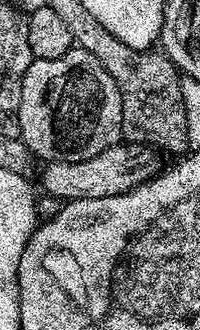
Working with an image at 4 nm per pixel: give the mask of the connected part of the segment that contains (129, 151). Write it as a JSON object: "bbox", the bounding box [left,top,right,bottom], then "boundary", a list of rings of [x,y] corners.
{"bbox":[42,143,164,203],"boundary":[[[120,143],[93,155],[84,161],[49,161],[42,167],[42,192],[59,197],[64,203],[77,199],[105,199],[109,195],[119,195],[147,181],[154,180],[164,168],[164,158],[149,145]]]}

